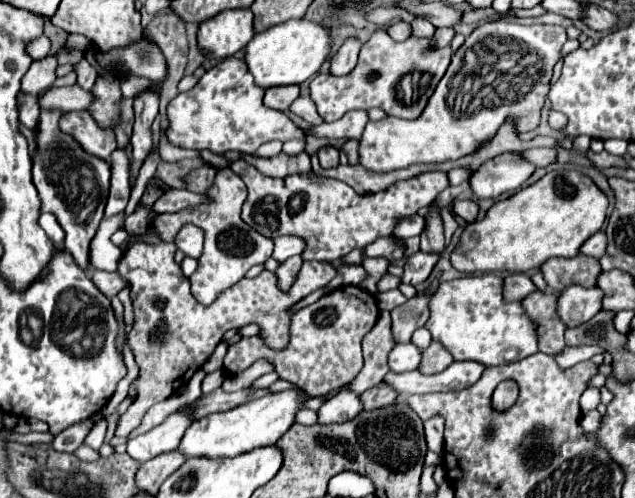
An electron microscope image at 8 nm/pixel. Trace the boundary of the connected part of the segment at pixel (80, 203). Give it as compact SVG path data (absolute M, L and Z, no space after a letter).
M60 111L40 113L38 125L38 153L34 155L32 179L38 189L42 211L56 215L60 227L66 233L66 251L82 269L90 269L90 241L94 239L98 225L104 217L106 193L110 187L110 163L92 157L82 147L58 129Z

